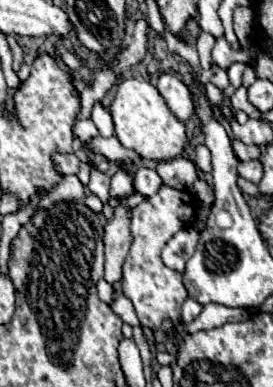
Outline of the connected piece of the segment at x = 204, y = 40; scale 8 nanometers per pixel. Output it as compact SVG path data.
M202 32L202 34L198 36L196 48L198 48L198 54L200 54L200 64L202 64L202 68L204 68L204 70L210 70L210 66L212 66L210 52L212 52L215 42L215 38L212 38L212 36L210 36L210 34L206 34L206 32Z

